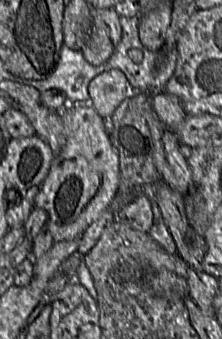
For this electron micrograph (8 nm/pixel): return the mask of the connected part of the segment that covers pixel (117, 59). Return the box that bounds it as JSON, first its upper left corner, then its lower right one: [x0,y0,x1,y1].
[105,17,178,94]

